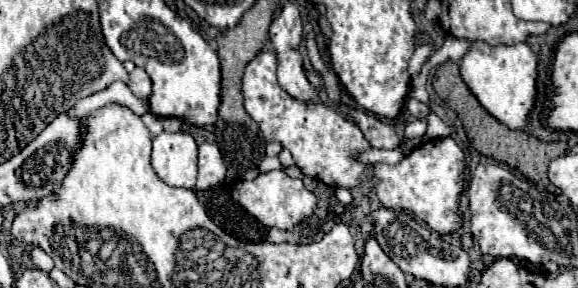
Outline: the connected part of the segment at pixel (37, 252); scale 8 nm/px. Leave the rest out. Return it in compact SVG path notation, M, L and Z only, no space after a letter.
M33 246L29 254L31 254L31 260L33 260L33 264L35 264L39 270L51 272L51 268L53 268L53 260L51 260L51 256L49 256L47 252L43 252L39 246Z

